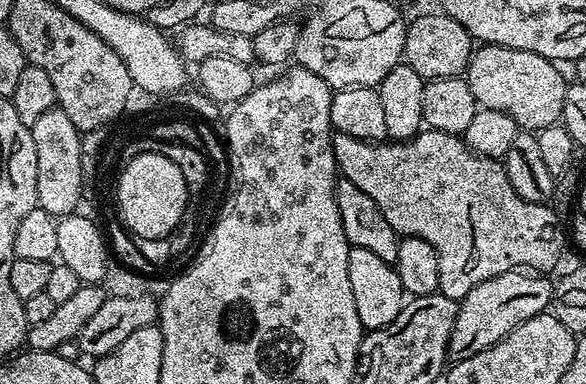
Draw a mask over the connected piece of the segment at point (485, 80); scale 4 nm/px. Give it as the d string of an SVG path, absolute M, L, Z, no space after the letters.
M489 43L472 50L465 78L480 108L505 113L513 117L515 124L522 130L538 133L546 127L556 126L563 118L569 83L563 80L562 73L555 67L558 66L552 60L537 53Z

